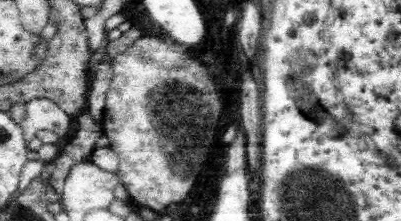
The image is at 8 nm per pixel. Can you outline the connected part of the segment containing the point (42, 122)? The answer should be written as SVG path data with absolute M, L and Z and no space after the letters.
M46 99L26 102L25 115L18 125L27 146L41 131L53 134L60 142L71 133L71 119Z

